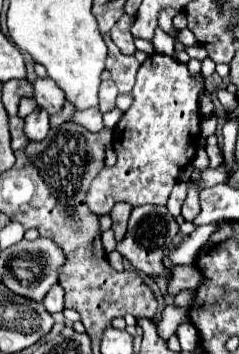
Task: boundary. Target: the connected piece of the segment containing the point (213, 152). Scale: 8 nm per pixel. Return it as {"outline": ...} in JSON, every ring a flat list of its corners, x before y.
{"outline":[[209,136,209,138,207,138,205,150,207,150,207,156,209,156,209,160,211,160,211,168,217,168,217,166,223,164,223,154,221,154,221,150,219,150,219,146,217,146,217,136]]}

